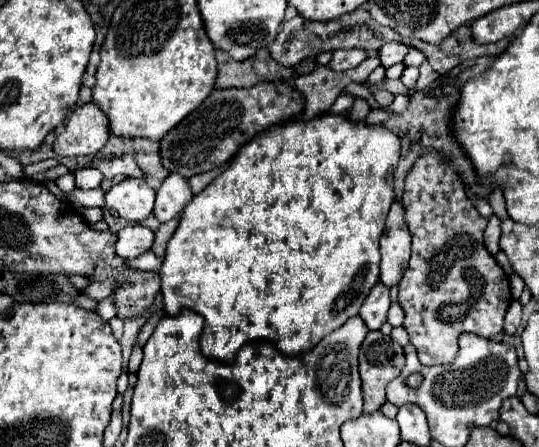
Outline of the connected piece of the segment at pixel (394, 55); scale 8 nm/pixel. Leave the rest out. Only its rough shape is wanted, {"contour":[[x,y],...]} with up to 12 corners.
{"contour":[[390,42],[380,48],[384,68],[402,62],[412,48],[402,42]]}

